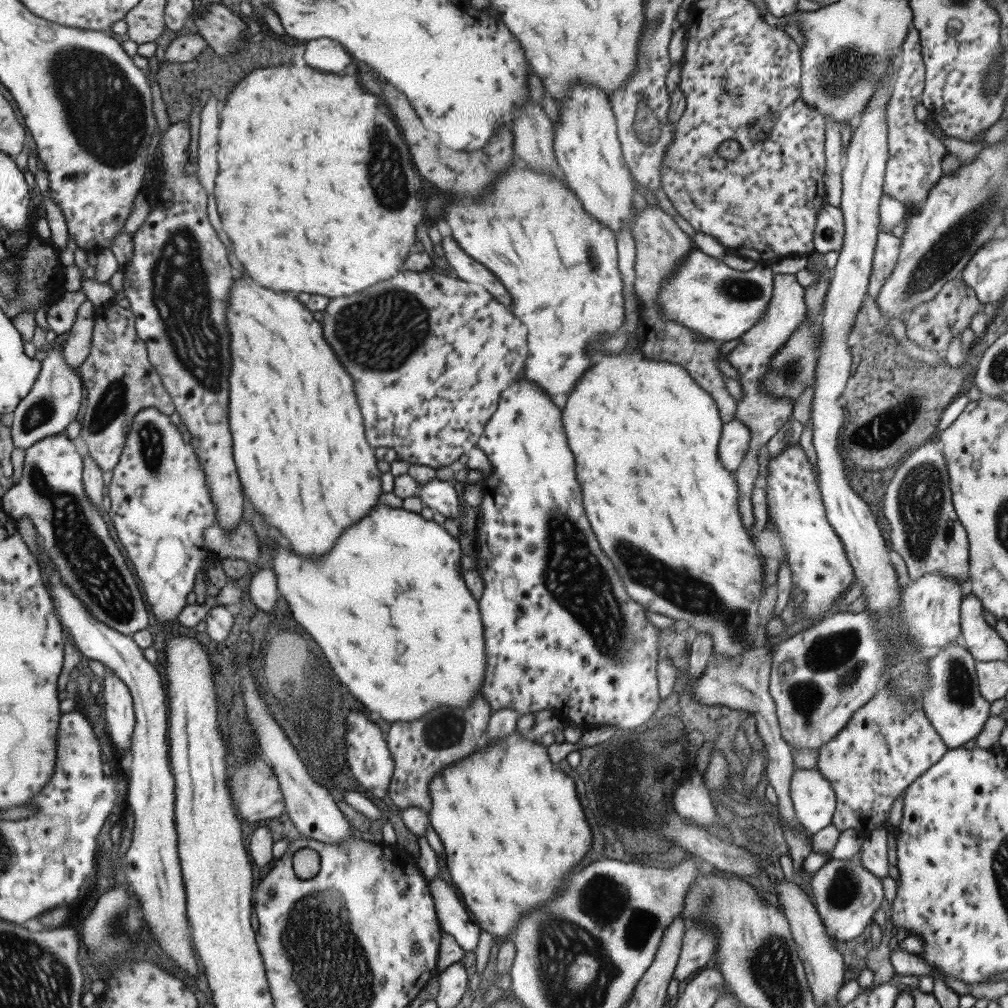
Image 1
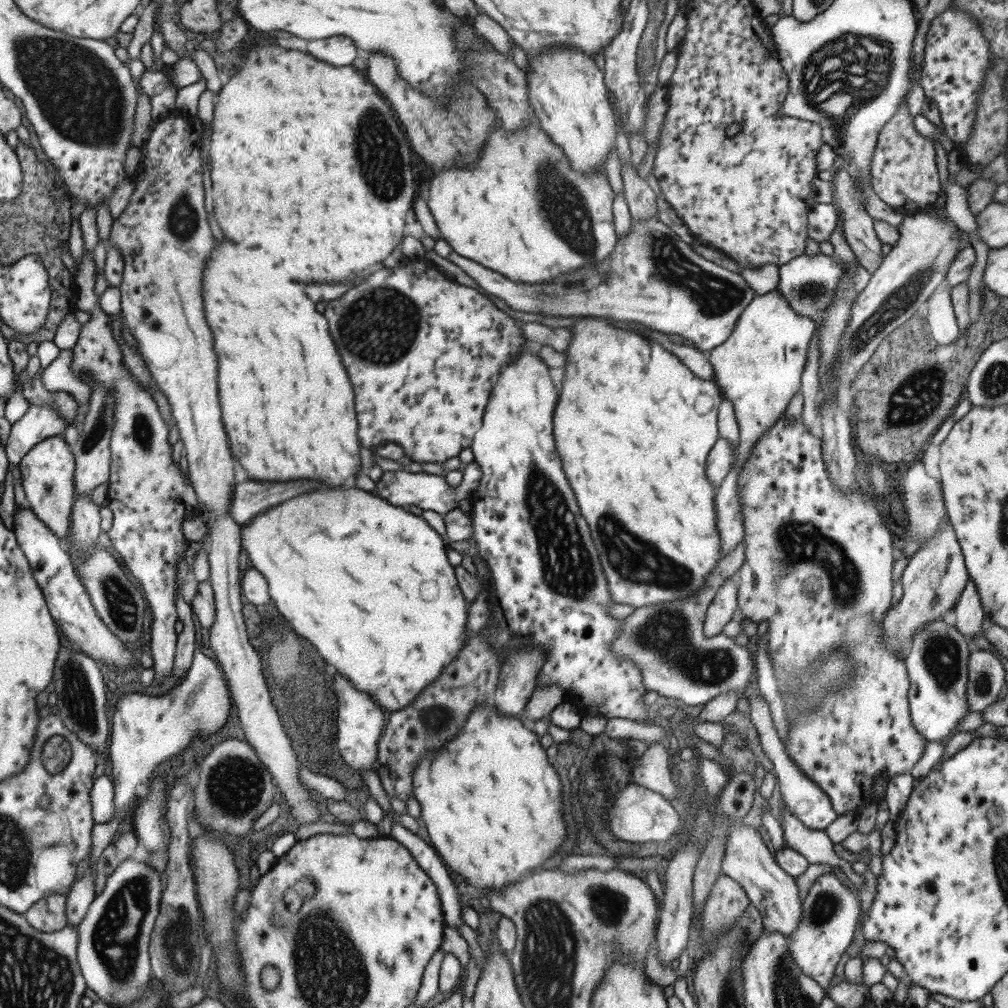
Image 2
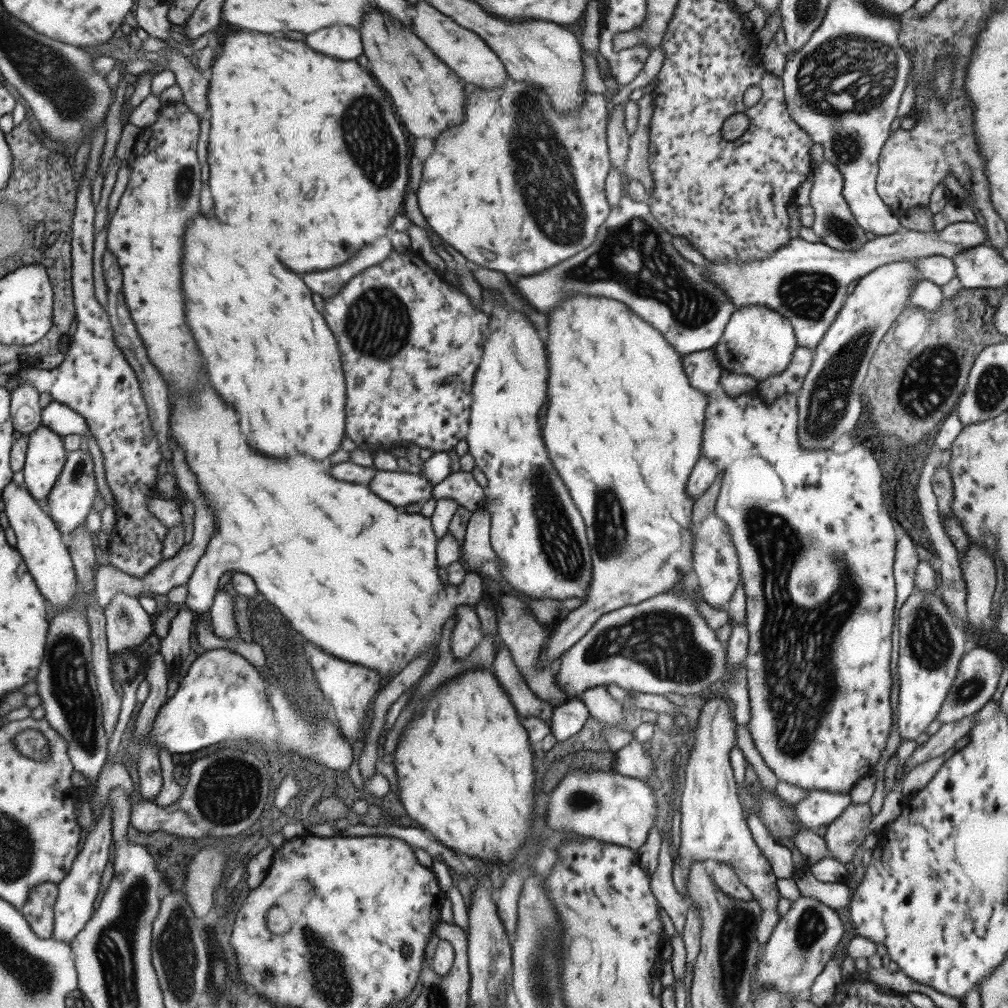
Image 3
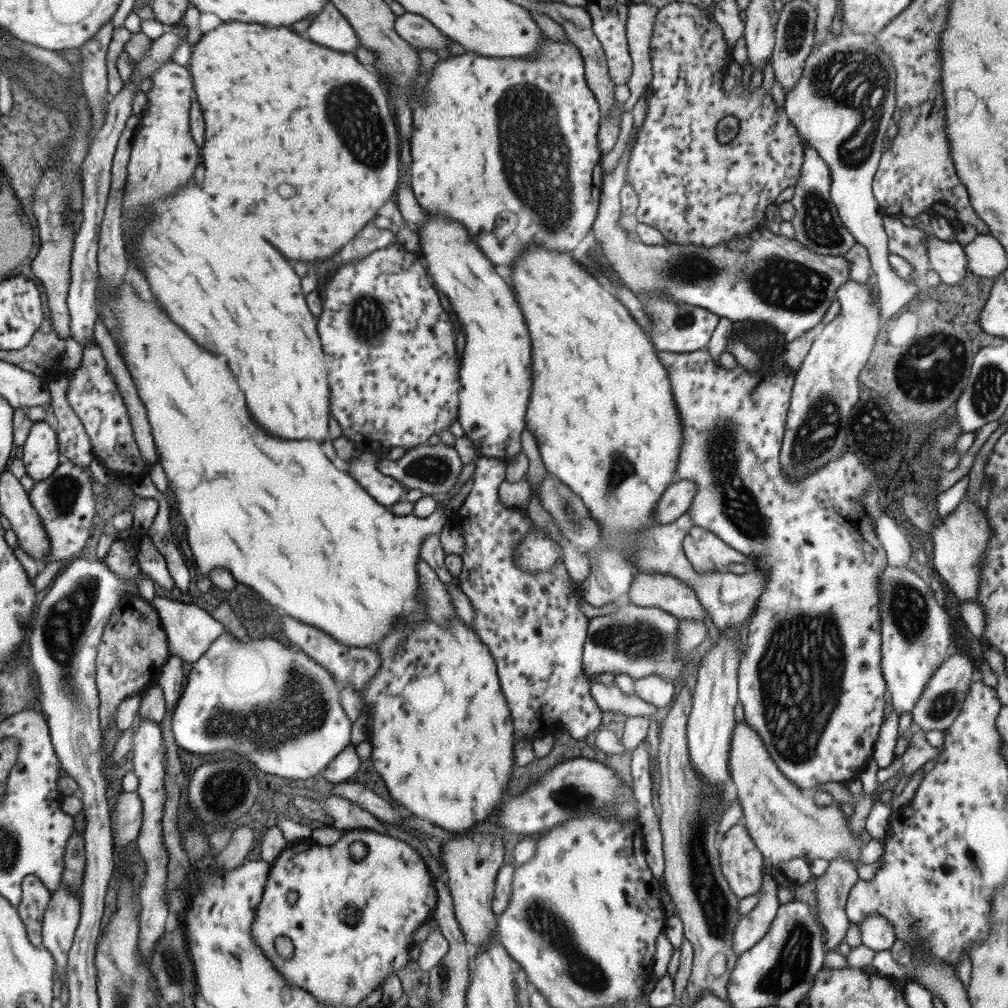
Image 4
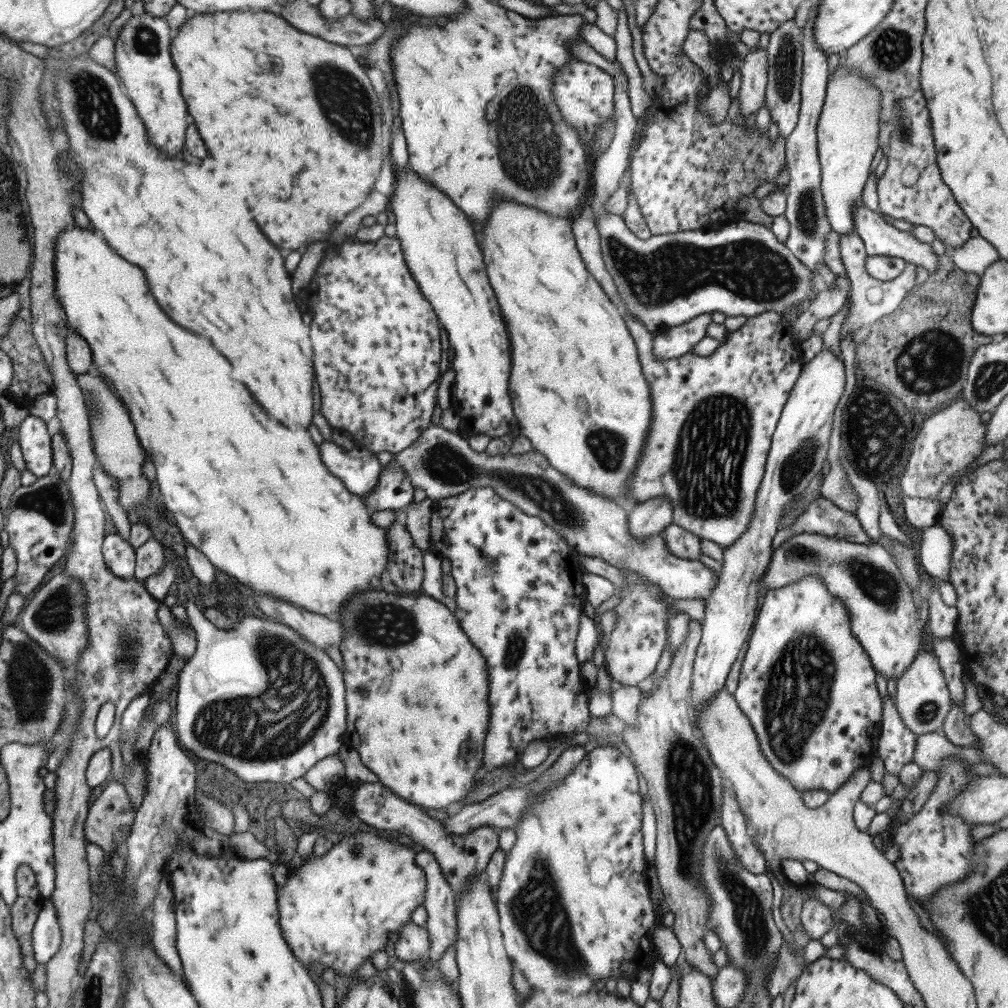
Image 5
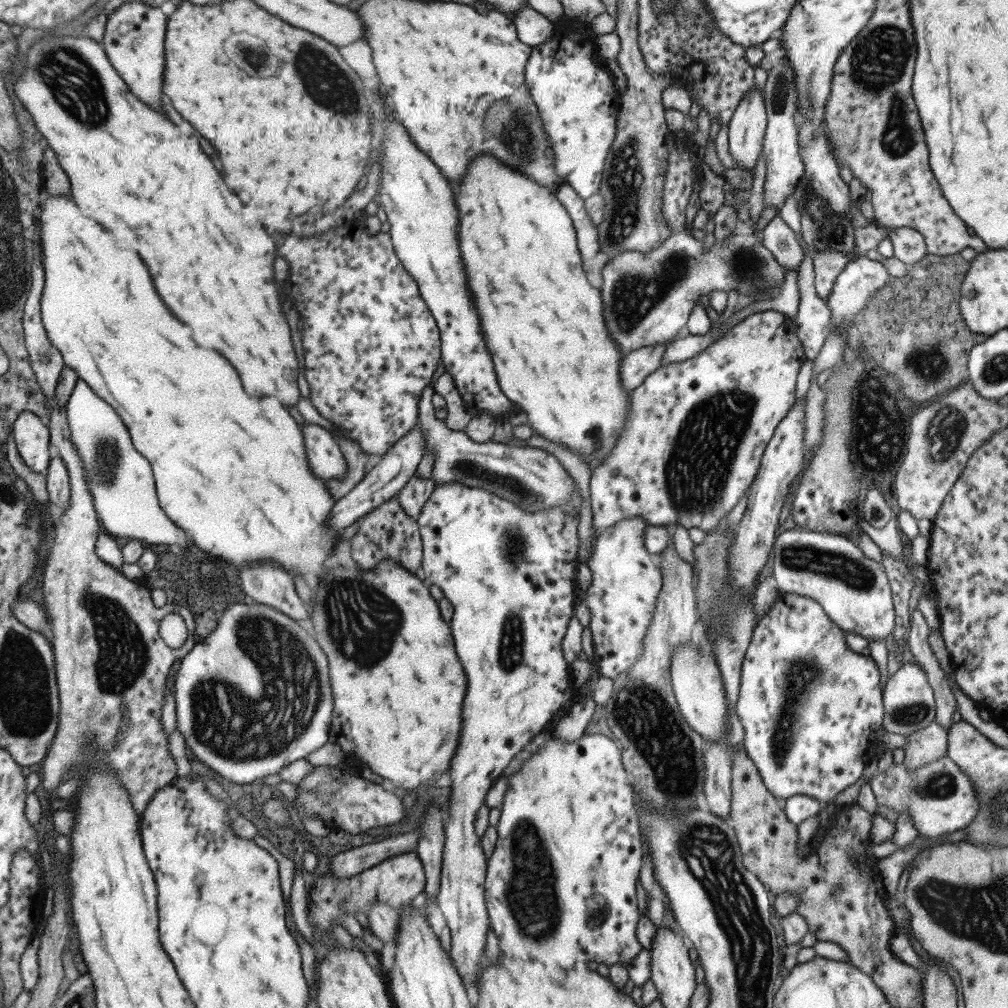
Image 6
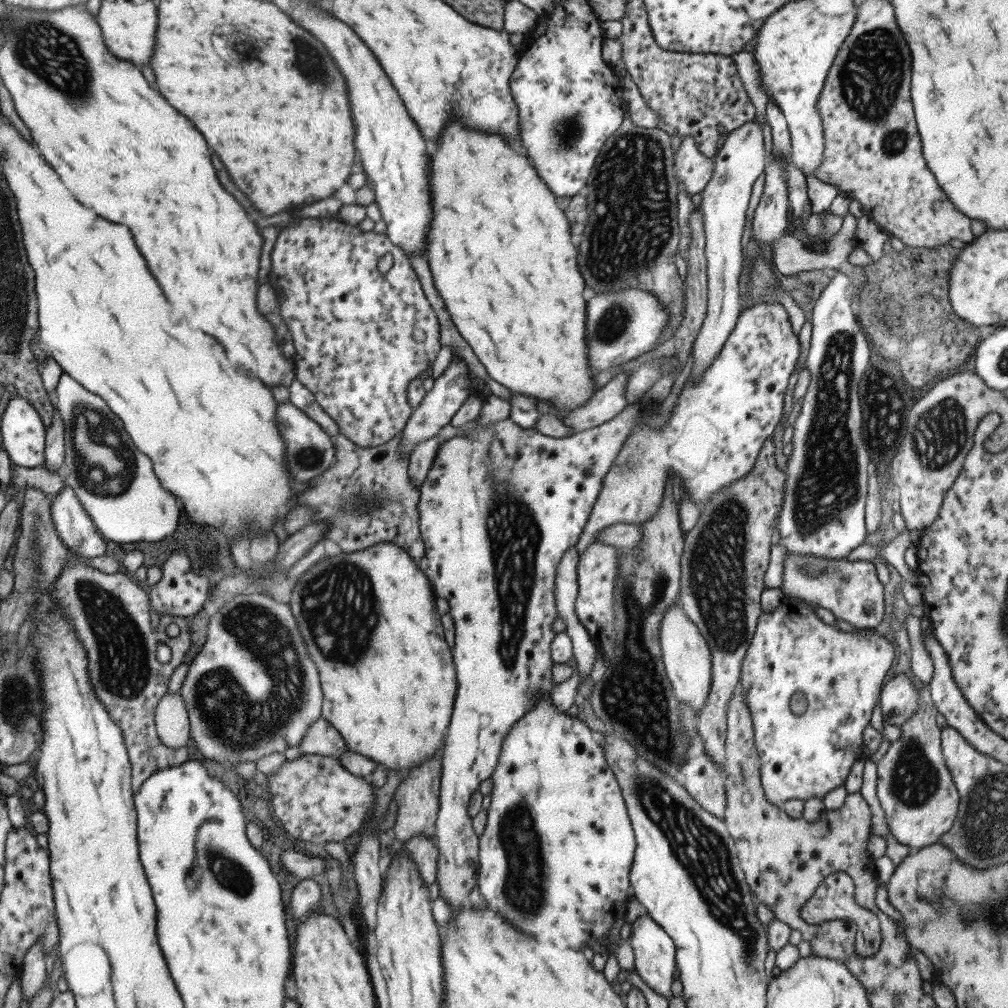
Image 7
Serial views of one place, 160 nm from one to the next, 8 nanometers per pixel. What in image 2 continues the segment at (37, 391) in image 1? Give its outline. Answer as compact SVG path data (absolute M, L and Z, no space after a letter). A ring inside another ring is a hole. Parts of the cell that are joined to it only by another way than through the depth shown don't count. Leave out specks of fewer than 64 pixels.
M29 404L27 411L10 426L3 444L6 459L10 464L17 465L35 444L55 435L60 436L66 426L56 406Z

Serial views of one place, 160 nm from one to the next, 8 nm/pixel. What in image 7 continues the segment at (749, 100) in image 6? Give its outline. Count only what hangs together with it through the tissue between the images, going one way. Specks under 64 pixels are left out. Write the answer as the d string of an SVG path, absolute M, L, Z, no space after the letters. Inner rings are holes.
M750 120L727 134L727 138L712 159L712 173L700 192L700 211L704 230L706 258L706 313L692 344L693 364L688 376L698 378L723 346L736 323L739 313L739 273L741 270L741 234L745 210L751 196L751 185L761 174L765 150L761 124Z

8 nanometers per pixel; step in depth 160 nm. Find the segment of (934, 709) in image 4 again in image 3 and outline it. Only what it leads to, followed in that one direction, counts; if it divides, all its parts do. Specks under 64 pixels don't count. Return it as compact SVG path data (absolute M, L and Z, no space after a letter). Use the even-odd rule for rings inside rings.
M975 647L963 653L963 656L959 659L954 680L946 692L946 697L938 708L938 713L934 719L939 720L941 723L948 723L976 713L991 699L991 695L995 692L1001 670L1002 667L999 659L989 649Z

